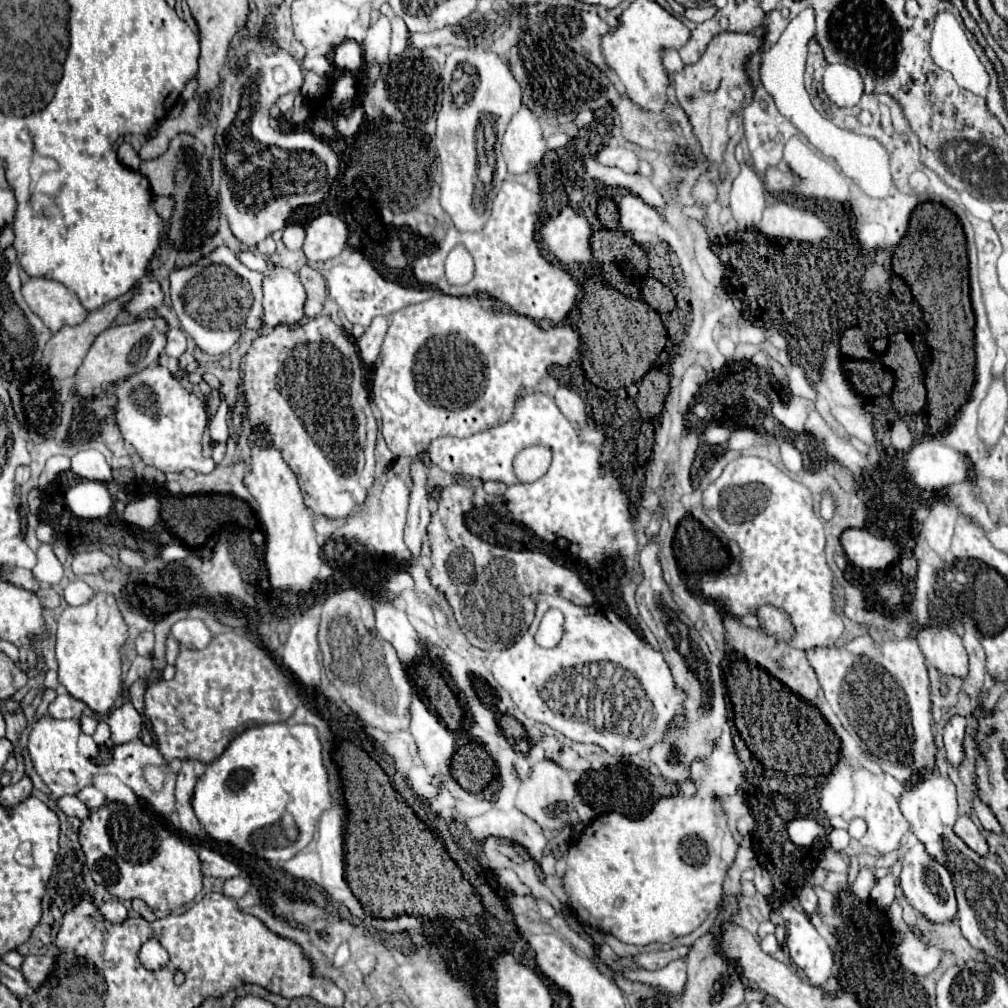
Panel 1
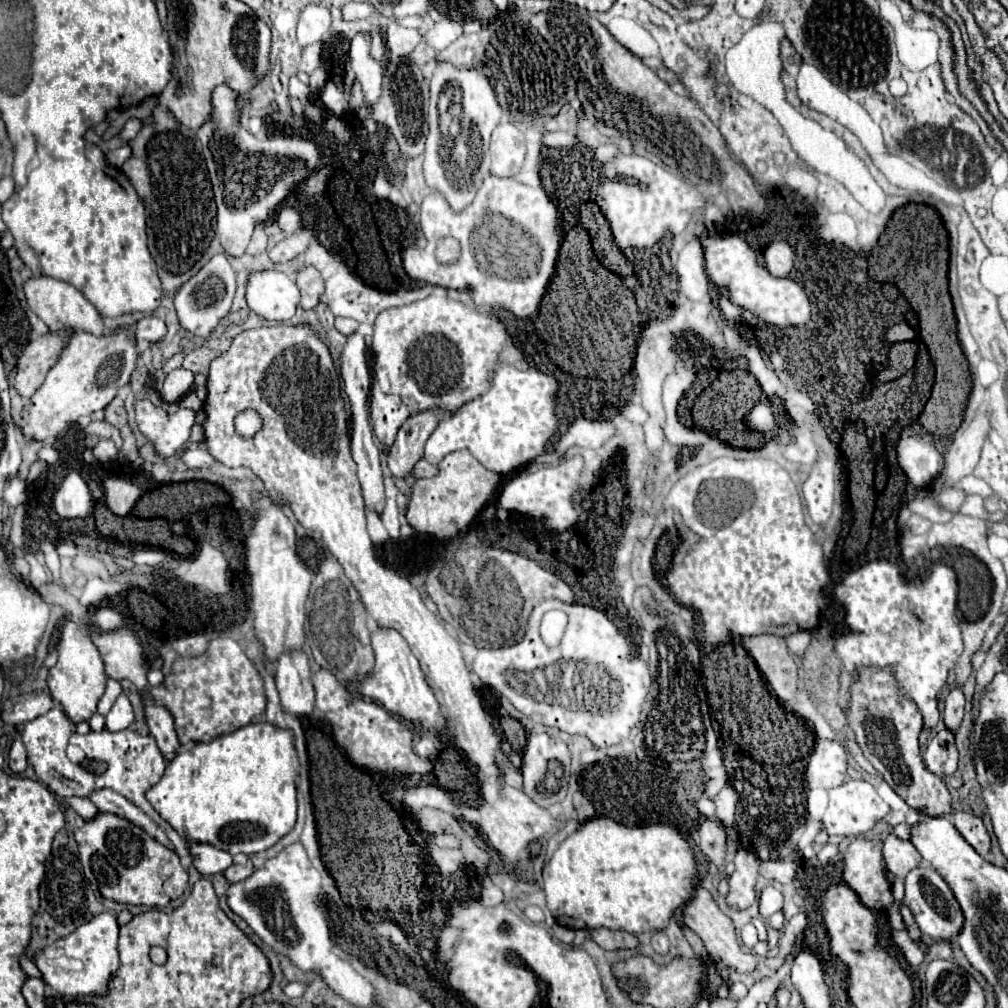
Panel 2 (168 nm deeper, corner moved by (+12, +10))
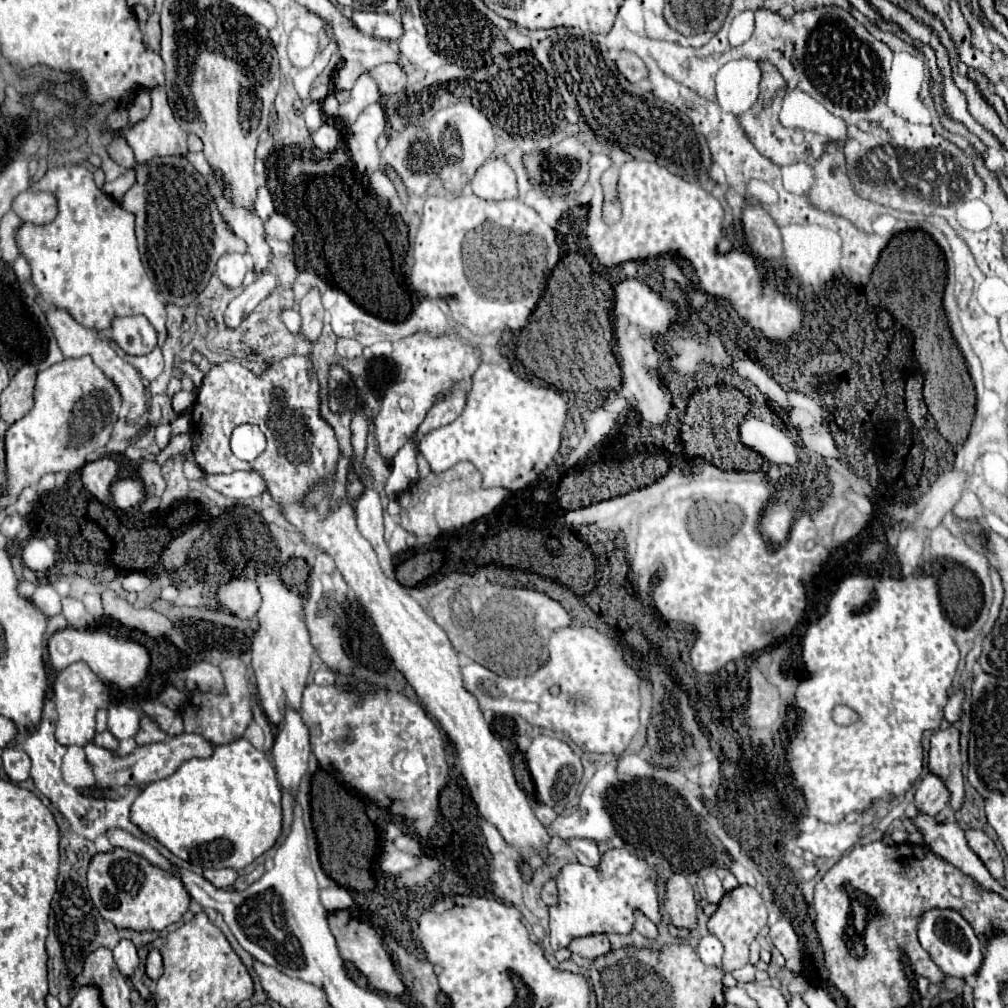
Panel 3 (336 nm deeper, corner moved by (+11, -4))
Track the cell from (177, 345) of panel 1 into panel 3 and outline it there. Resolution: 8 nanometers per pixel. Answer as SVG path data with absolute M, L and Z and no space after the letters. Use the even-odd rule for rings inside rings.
M117 316L111 322L111 338L131 356L149 354L157 346L157 330L145 316Z

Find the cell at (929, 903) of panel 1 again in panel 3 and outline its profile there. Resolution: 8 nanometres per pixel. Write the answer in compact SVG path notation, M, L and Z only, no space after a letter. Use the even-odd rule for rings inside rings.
M929 910L929 912L925 912L921 918L921 924L919 924L919 942L929 952L931 960L947 976L957 976L957 978L977 976L977 972L983 964L981 942L977 940L969 922L965 922L965 918L961 918L961 914L957 914L955 910Z

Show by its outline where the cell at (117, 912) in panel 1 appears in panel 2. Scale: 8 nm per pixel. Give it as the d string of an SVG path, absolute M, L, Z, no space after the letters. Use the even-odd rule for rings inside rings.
M110 912L94 914L92 920L78 926L72 934L44 946L36 952L34 964L42 972L44 984L54 988L64 998L76 998L84 994L104 994L110 976L116 972L118 960L118 922Z

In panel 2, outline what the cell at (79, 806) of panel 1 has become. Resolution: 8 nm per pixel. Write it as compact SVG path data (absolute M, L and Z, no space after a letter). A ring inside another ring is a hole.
M70 796L66 798L66 802L84 818L84 820L90 820L92 816L98 814L98 808L88 800L88 798L80 798L80 796Z

